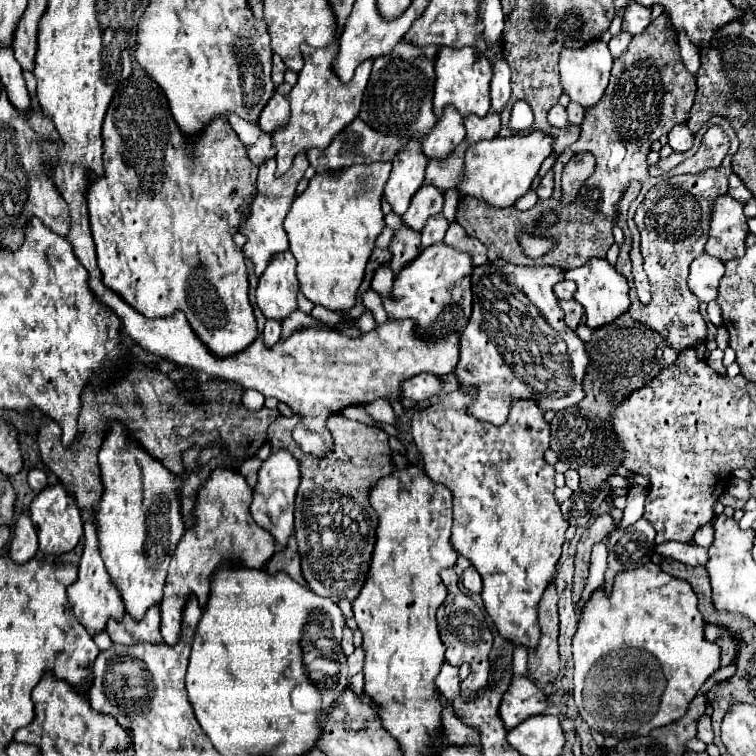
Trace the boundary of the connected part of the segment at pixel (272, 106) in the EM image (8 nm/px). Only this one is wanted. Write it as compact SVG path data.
M274 92L272 98L270 98L270 102L262 110L262 116L260 116L262 122L258 122L258 126L262 130L266 130L268 134L272 134L278 126L286 124L288 116L290 116L290 104L288 104L288 100L280 92Z

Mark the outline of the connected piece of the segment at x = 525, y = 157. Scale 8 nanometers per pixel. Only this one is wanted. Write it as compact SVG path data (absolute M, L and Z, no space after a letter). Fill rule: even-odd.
M542 132L512 134L506 138L492 138L470 144L466 150L464 172L460 176L458 192L472 196L494 208L512 208L528 190L536 178L542 162L552 152L552 138Z

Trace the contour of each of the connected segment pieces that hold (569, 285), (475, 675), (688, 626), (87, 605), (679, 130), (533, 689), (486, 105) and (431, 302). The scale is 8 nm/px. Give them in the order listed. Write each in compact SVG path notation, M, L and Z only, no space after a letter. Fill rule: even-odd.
M562 280L562 282L558 282L558 286L554 286L554 292L560 300L572 300L572 296L576 292L576 284L572 280Z
M442 570L440 572L442 582L448 588L448 600L438 608L438 626L440 626L440 638L446 646L446 660L454 666L460 666L462 662L472 664L472 678L464 680L462 686L470 692L480 690L482 686L488 684L488 652L492 648L492 632L488 630L486 616L484 612L474 604L474 600L460 592L458 588L458 578L454 570Z
M646 562L636 570L618 572L610 594L604 588L594 590L572 638L574 700L584 722L604 736L630 740L682 718L702 682L720 668L720 648L706 642L702 632L704 620L692 586L662 572L654 562Z
M90 516L84 524L84 550L82 550L78 568L80 568L78 580L70 586L68 600L72 604L72 610L74 610L76 618L94 636L96 632L100 632L106 626L110 616L120 620L122 612L124 612L122 596L118 594L118 588L114 586L114 582L110 582L110 574L106 572L106 566L104 566L100 550L98 550L98 526L94 526L94 516Z
M686 124L674 126L674 130L670 130L668 134L668 144L672 146L674 152L688 152L692 148L692 140L694 140L694 134Z
M514 676L500 702L500 718L506 730L512 730L526 718L546 710L546 696L542 690L524 676Z
M464 46L460 50L454 48L438 48L438 58L434 62L434 72L436 72L436 86L434 86L434 114L440 116L442 108L446 104L452 104L458 108L462 116L468 114L478 114L486 116L490 110L490 78L492 78L492 68L486 56L480 50L474 50L472 46Z
M442 242L424 248L396 276L390 296L380 296L388 318L412 318L416 336L426 342L438 342L466 328L472 314L472 258Z

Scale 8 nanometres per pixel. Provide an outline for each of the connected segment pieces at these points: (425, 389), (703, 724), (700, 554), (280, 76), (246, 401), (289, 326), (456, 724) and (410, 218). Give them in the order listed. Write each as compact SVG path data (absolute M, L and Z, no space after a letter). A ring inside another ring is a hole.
M418 374L418 376L412 376L410 380L402 382L400 390L402 390L404 398L410 398L414 402L422 402L422 400L438 394L440 380L434 374Z
M702 714L700 720L698 720L698 734L696 738L700 738L702 742L710 744L714 740L714 732L712 732L712 720L708 714Z
M666 542L662 546L656 546L656 552L666 556L666 558L674 558L674 560L680 560L684 564L690 564L690 566L704 566L708 562L706 548L702 548L698 544Z
M274 54L274 68L272 68L272 78L274 78L274 84L282 84L284 82L284 72L286 72L286 66L282 62L282 58L278 54Z
M246 389L242 396L242 404L248 410L258 411L264 407L265 397L258 391L252 389Z
M294 310L284 322L282 322L282 336L280 338L286 338L290 336L298 326L319 326L320 321L314 319L310 314L304 314L302 310Z
M436 690L436 694L438 694L438 700L440 700L442 708L444 708L442 710L442 724L444 724L444 734L446 734L448 742L452 746L466 746L466 744L470 744L470 746L478 748L480 746L478 730L474 730L472 726L466 726L462 722L462 718L456 716L454 708L450 706L450 702L444 698L444 694L440 690Z
M424 184L412 198L412 204L408 208L408 212L402 216L402 220L414 228L414 230L422 230L426 220L434 214L442 212L442 192L434 186L434 184Z

